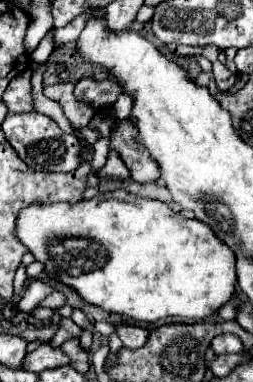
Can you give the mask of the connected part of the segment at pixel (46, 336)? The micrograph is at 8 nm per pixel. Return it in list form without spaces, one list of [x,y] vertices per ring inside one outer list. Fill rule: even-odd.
[[[53,314],[51,318],[53,326],[51,328],[31,328],[31,330],[25,330],[21,336],[27,340],[27,342],[33,342],[33,340],[41,340],[41,342],[49,342],[57,330],[57,324],[59,324],[59,314]]]

